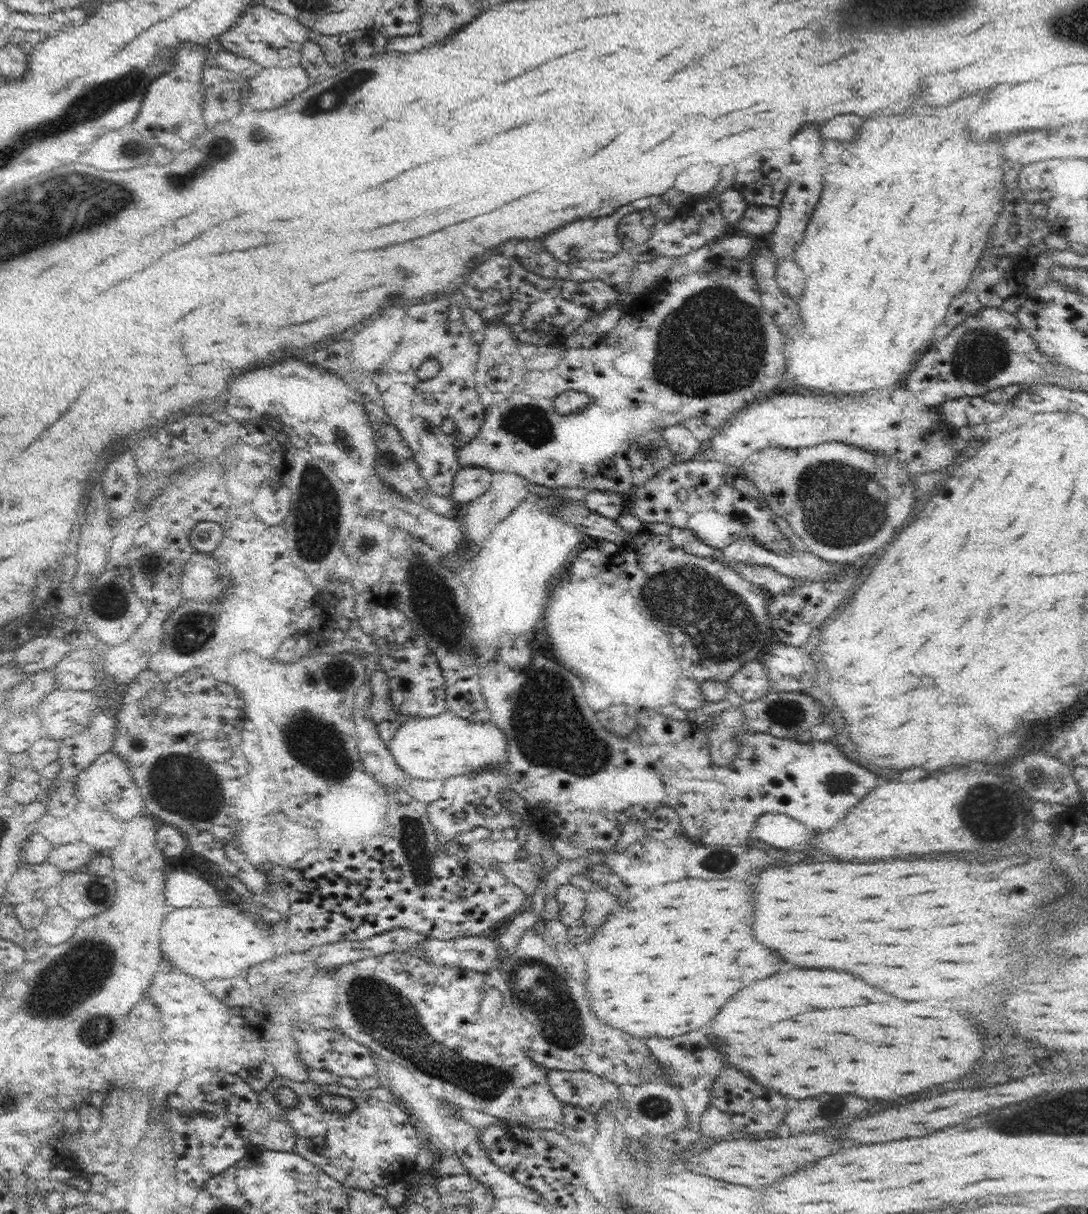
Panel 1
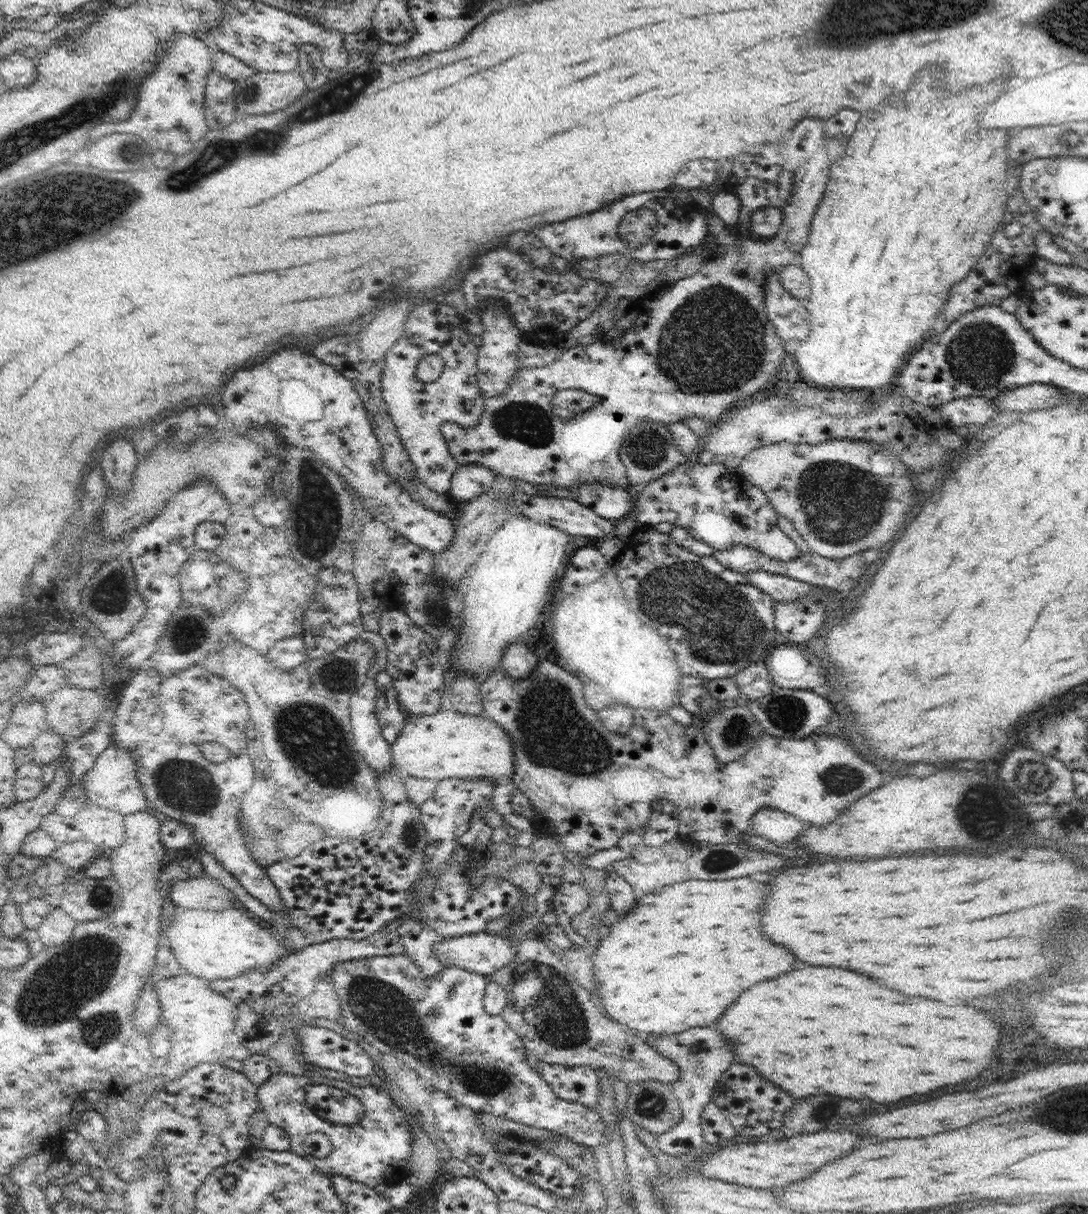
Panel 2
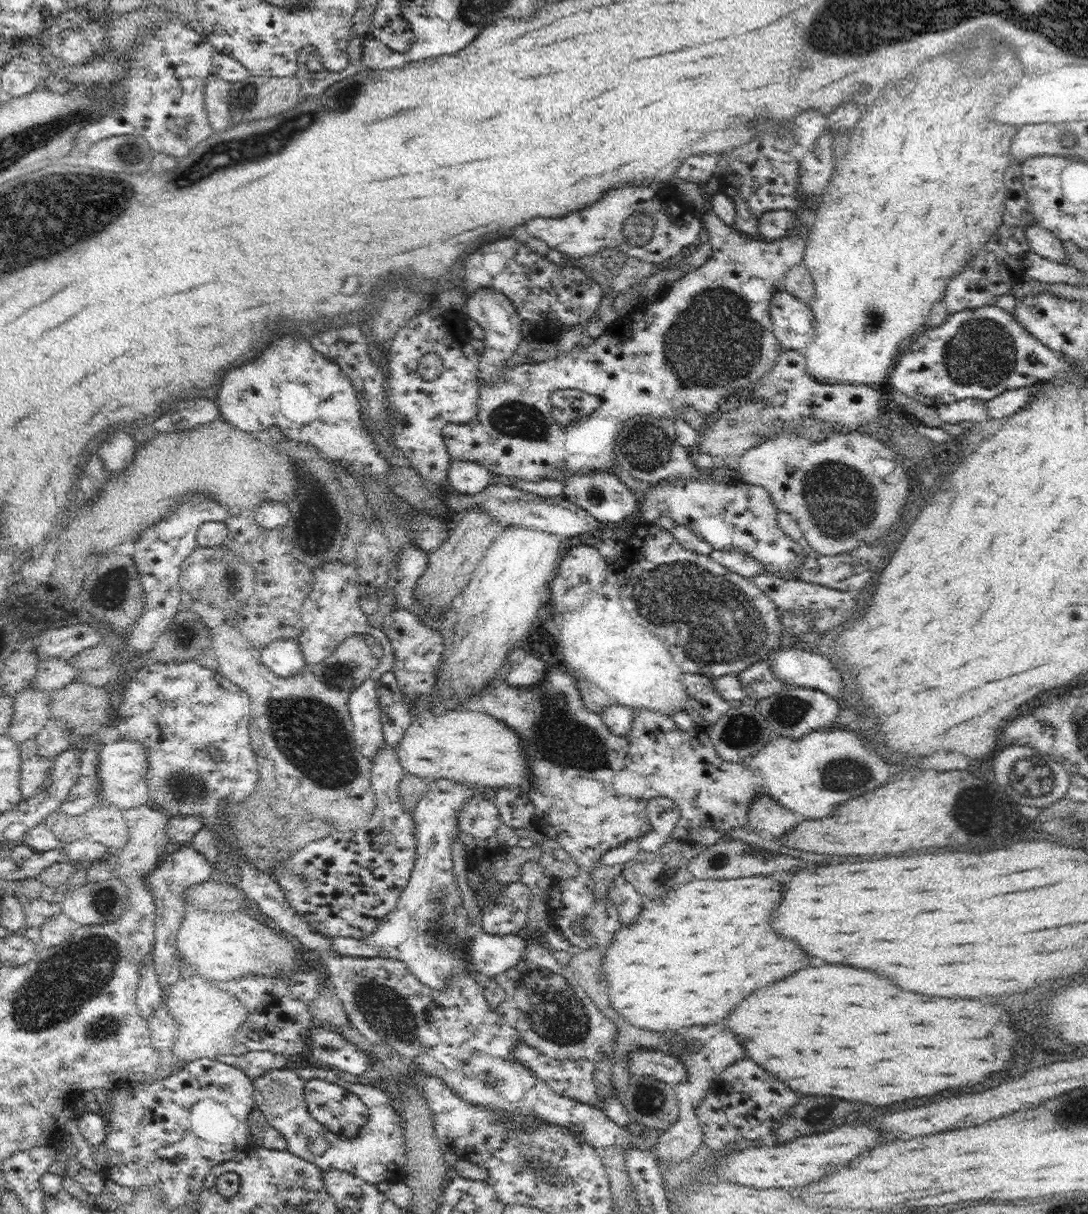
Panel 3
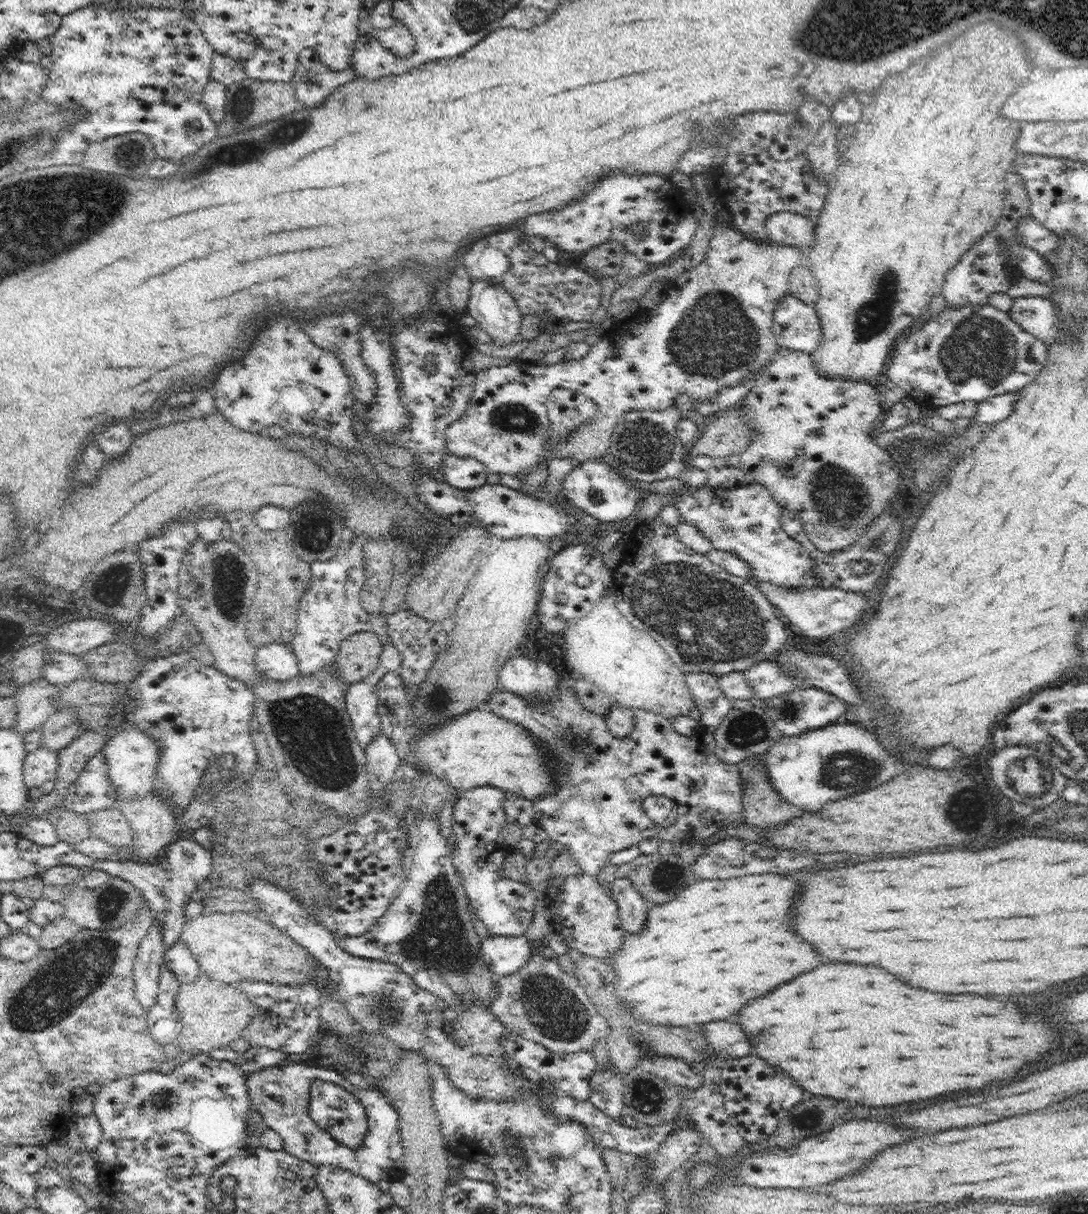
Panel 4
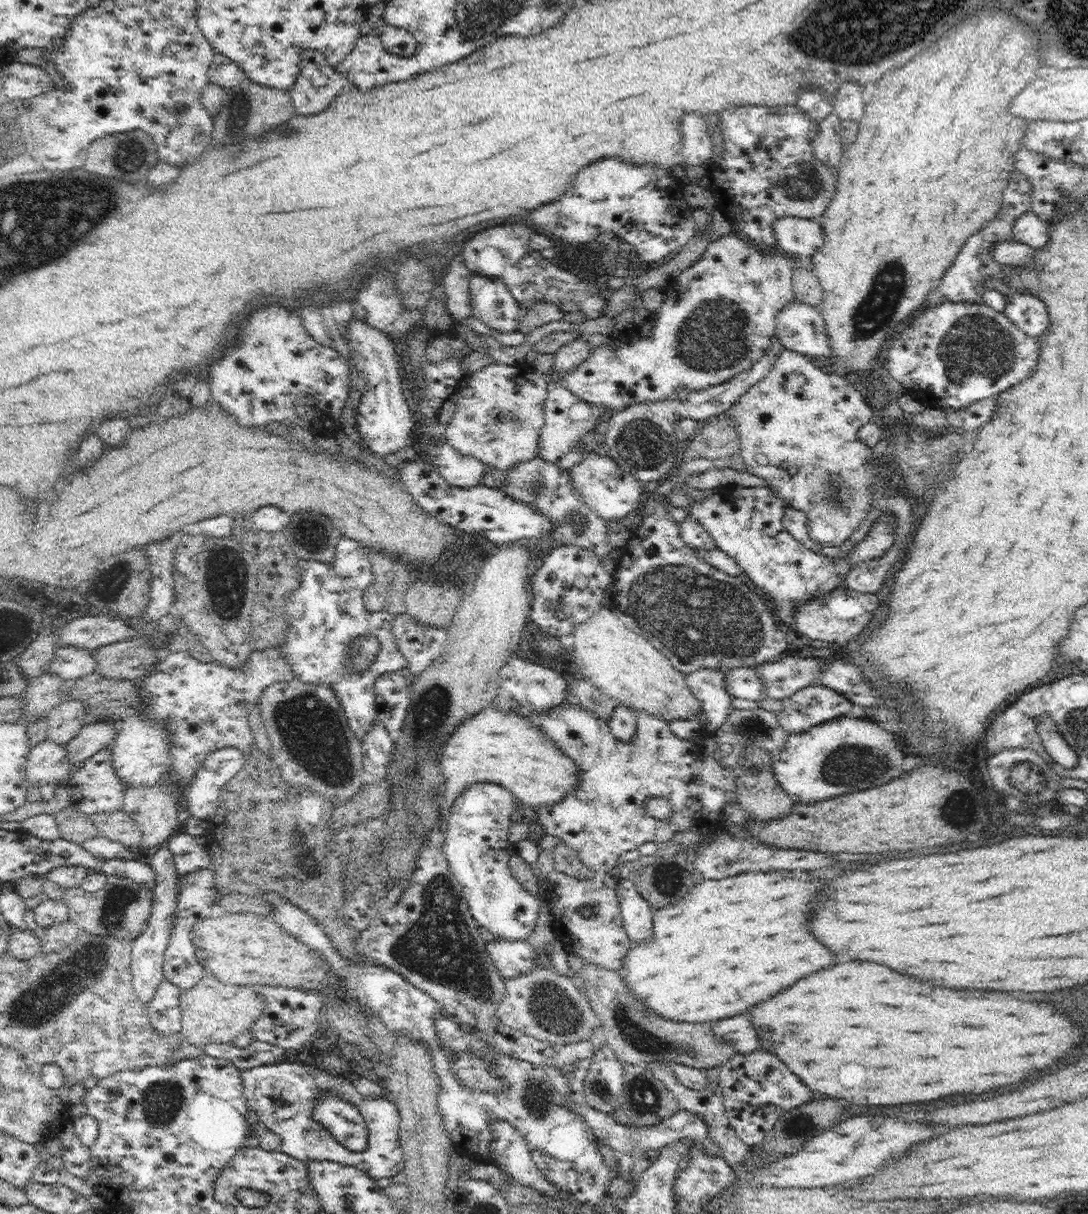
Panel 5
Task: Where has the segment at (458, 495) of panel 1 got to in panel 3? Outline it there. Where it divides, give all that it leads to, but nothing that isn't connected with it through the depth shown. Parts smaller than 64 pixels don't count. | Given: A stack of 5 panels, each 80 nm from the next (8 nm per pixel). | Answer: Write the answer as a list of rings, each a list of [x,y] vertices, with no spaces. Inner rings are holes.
[[[452,461],[447,483],[460,494],[478,494],[492,483],[492,474],[478,462]]]

